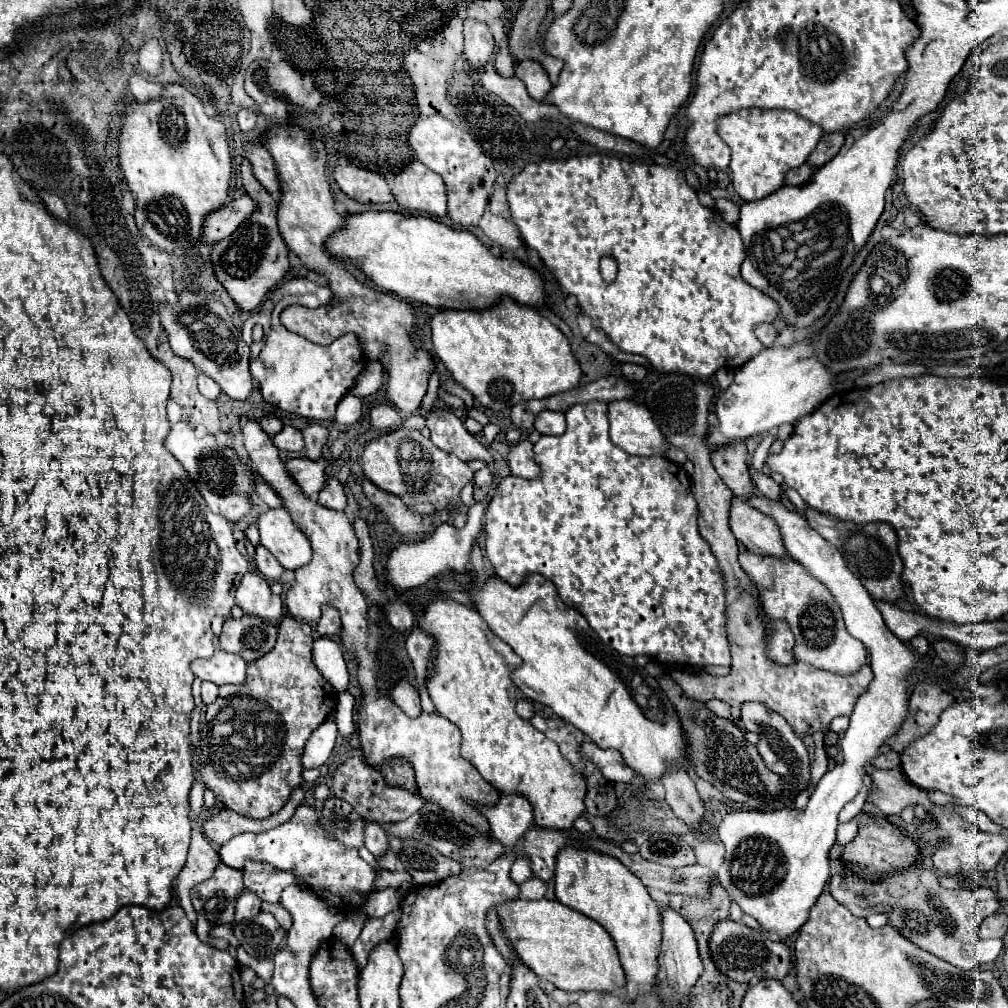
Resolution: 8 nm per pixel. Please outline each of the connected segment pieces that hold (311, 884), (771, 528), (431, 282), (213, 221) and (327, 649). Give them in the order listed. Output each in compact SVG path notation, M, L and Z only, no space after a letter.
M301 804L293 818L273 830L259 834L237 834L227 844L221 846L219 856L231 868L243 870L247 860L271 864L277 870L287 870L303 882L307 890L311 890L321 900L327 900L341 914L359 910L367 894L375 892L377 870L369 866L353 848L339 844L327 830L319 824L319 810Z
M737 496L731 500L729 508L729 528L735 538L751 552L771 556L787 554L777 524Z
M367 210L347 214L343 230L333 232L325 250L339 260L351 260L381 290L395 292L403 300L425 302L435 308L481 310L501 296L511 296L519 304L537 308L545 300L541 276L519 260L493 256L489 248L469 230L453 230L427 216L403 214L393 210Z
M249 196L231 200L223 208L217 208L207 220L203 220L203 240L199 244L213 244L237 230L237 226L255 210L255 200Z
M321 636L313 642L313 662L323 674L323 678L337 690L343 692L347 690L349 684L349 674L345 666L345 658L341 652L341 646L333 642L327 636Z

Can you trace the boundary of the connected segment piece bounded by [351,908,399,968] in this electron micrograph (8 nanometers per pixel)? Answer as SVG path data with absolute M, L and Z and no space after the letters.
M399 908L393 910L393 914L387 914L381 920L369 918L369 924L365 924L361 936L357 938L355 946L351 948L353 958L355 958L359 968L363 968L363 964L367 964L369 954L377 944L381 944L381 942L385 942L387 938L393 936L393 930L395 930L397 922L399 922Z

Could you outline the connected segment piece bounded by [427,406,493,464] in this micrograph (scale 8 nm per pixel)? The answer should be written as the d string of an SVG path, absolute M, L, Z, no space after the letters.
M445 406L431 410L427 414L427 428L431 432L429 438L433 444L437 444L445 452L459 456L463 462L473 458L481 458L487 464L493 462L485 446L465 430L461 418L451 408Z

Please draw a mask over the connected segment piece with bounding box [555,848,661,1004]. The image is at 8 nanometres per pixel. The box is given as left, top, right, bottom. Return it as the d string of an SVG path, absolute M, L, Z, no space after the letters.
M565 848L557 856L555 896L561 904L579 910L581 914L601 924L613 938L627 978L623 1002L633 1004L639 996L639 986L655 986L657 954L661 944L659 908L633 872L629 872L619 860L611 856L603 856L585 848Z

